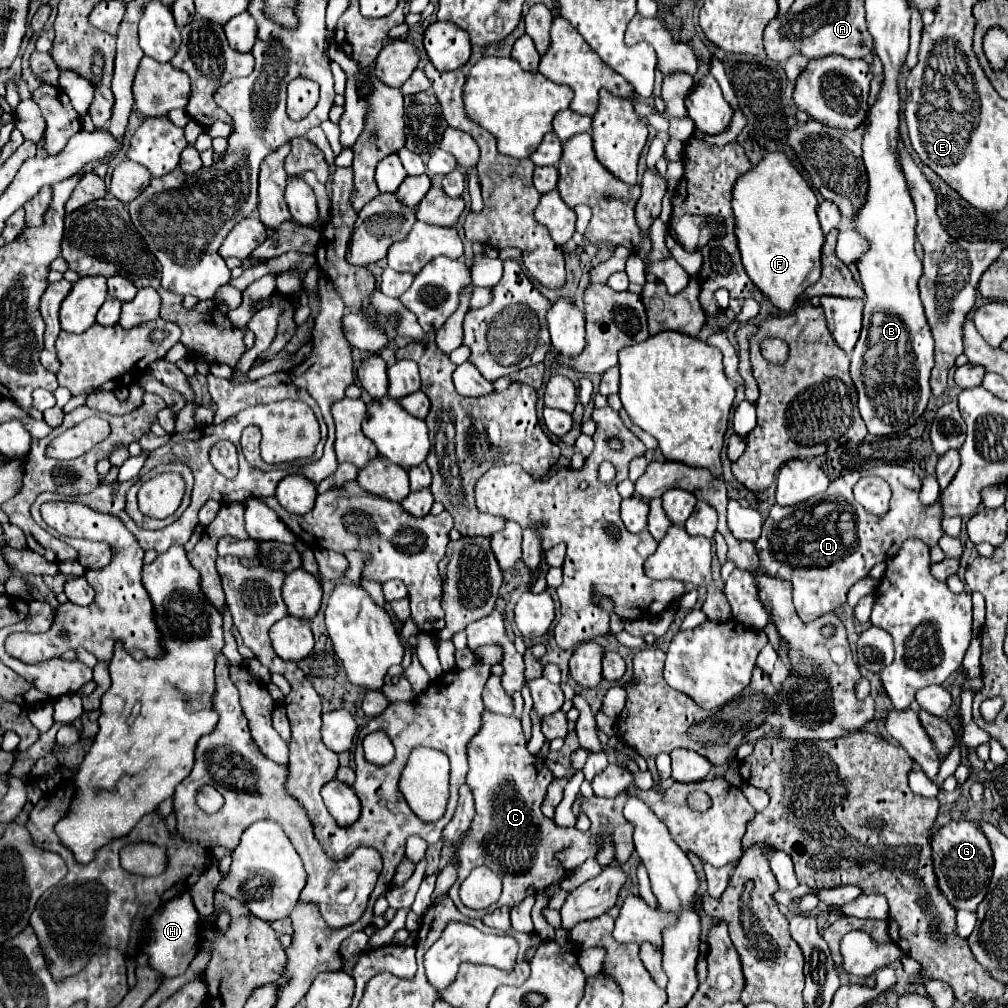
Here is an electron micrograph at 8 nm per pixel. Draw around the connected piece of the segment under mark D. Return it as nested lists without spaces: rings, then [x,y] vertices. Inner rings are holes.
[[[882,463],[876,469],[870,469],[864,473],[859,473],[854,469],[849,470],[846,474],[838,477],[836,481],[832,481],[824,495],[814,495],[812,499],[808,499],[804,503],[798,503],[792,507],[772,505],[768,519],[762,525],[762,535],[754,543],[758,559],[760,559],[758,571],[762,571],[768,577],[778,577],[778,579],[792,583],[794,607],[802,621],[808,623],[808,621],[814,621],[814,619],[830,613],[830,611],[836,611],[842,603],[846,603],[848,589],[856,581],[864,579],[876,563],[888,561],[892,555],[896,555],[896,551],[902,547],[902,543],[908,537],[918,537],[924,543],[928,543],[930,547],[938,545],[940,537],[944,535],[940,499],[934,501],[930,507],[922,505],[918,499],[920,487],[922,487],[920,477],[916,473],[912,473],[910,469],[906,469],[904,465]],[[864,475],[878,475],[878,477],[886,479],[888,485],[892,487],[892,507],[882,517],[874,517],[868,511],[864,511],[864,507],[858,507],[858,503],[852,495],[854,483]]]

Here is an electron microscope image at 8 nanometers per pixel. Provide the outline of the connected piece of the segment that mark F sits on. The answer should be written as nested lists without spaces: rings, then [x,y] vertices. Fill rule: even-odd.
[[[768,153],[750,173],[742,175],[732,191],[732,209],[736,215],[736,237],[742,253],[742,263],[752,283],[766,295],[766,299],[780,311],[790,311],[796,299],[820,279],[820,251],[825,235],[816,215],[816,195],[806,179],[782,153]]]

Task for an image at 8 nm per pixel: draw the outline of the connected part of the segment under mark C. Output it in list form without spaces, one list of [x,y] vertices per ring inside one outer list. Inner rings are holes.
[[[484,711],[480,731],[470,739],[467,755],[470,763],[468,785],[476,801],[476,817],[470,825],[470,833],[466,835],[466,839],[458,849],[458,857],[460,857],[458,881],[452,885],[448,893],[448,897],[454,901],[454,905],[462,915],[482,919],[486,913],[494,911],[496,907],[502,905],[514,907],[528,893],[536,891],[534,887],[538,881],[542,883],[546,881],[546,885],[550,885],[552,881],[562,879],[566,873],[576,871],[576,867],[580,867],[588,857],[596,857],[598,849],[592,849],[588,841],[592,835],[602,833],[602,827],[608,827],[608,831],[614,837],[616,861],[620,865],[634,851],[632,825],[628,825],[622,815],[626,793],[620,793],[614,799],[592,797],[582,801],[582,811],[588,815],[592,823],[588,833],[580,833],[576,827],[570,829],[556,827],[552,819],[542,815],[540,805],[544,801],[546,787],[552,783],[554,777],[548,771],[548,767],[526,749],[526,737],[520,719],[502,717],[492,711]],[[478,865],[488,865],[492,871],[496,871],[502,877],[504,883],[504,891],[498,903],[484,911],[466,907],[458,897],[460,883]]]

